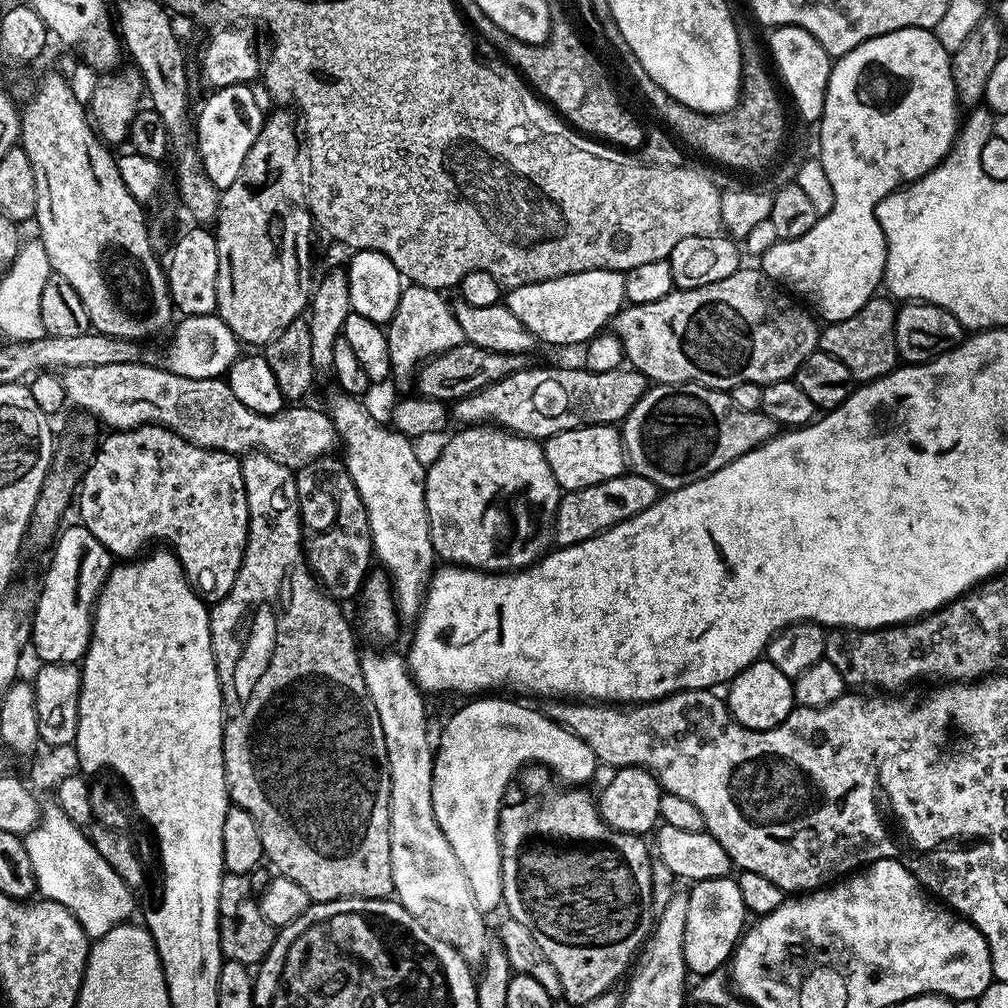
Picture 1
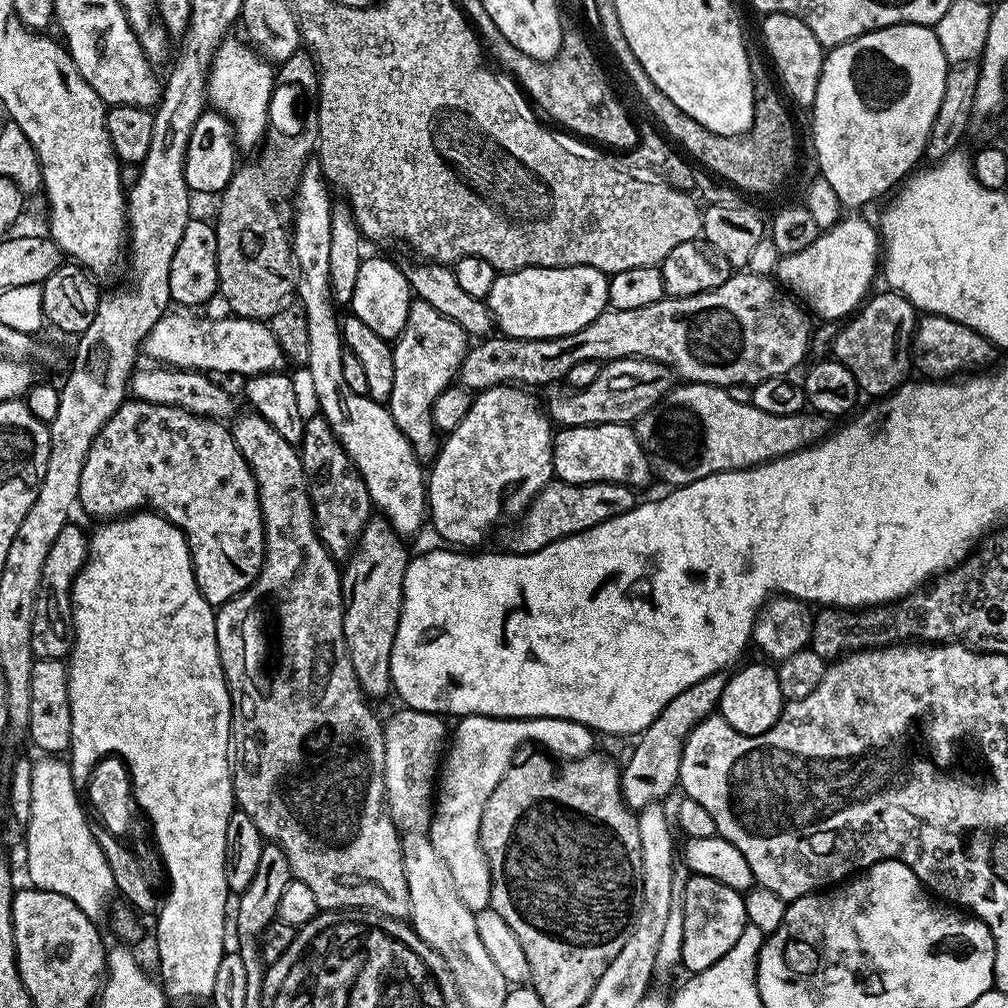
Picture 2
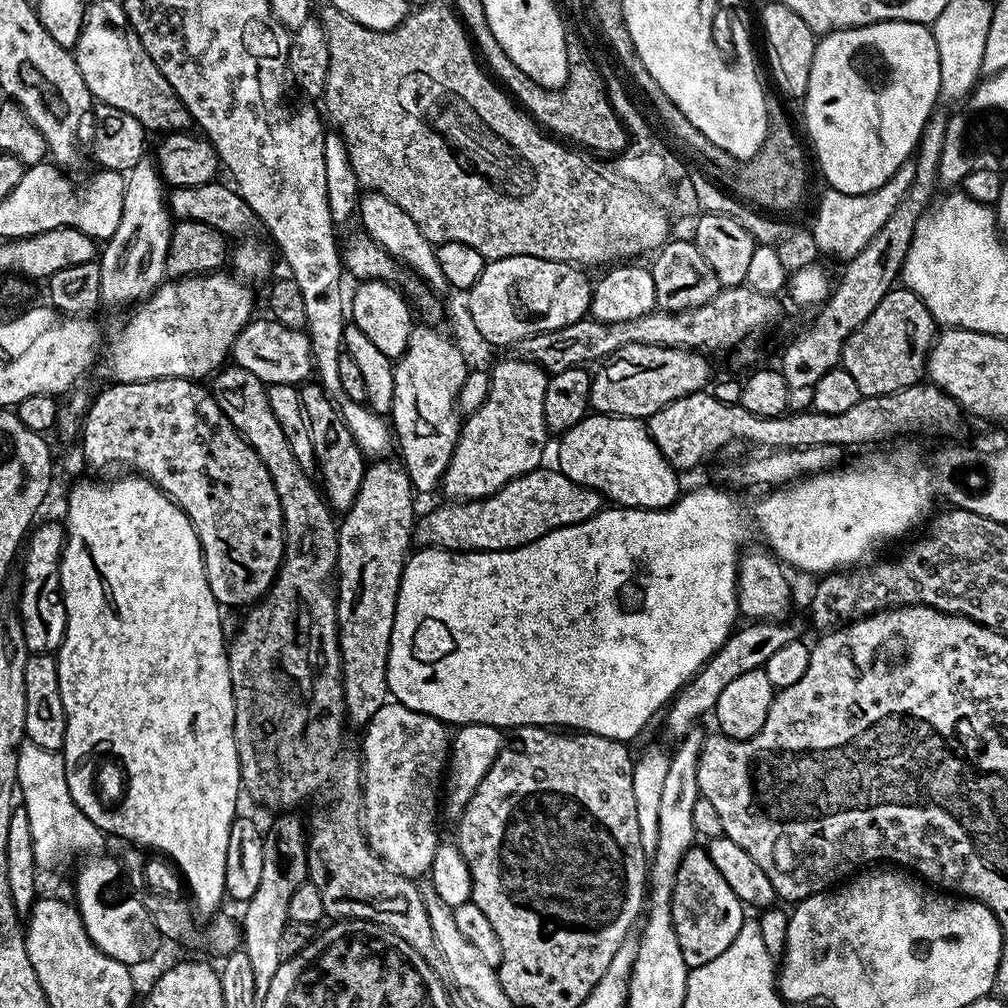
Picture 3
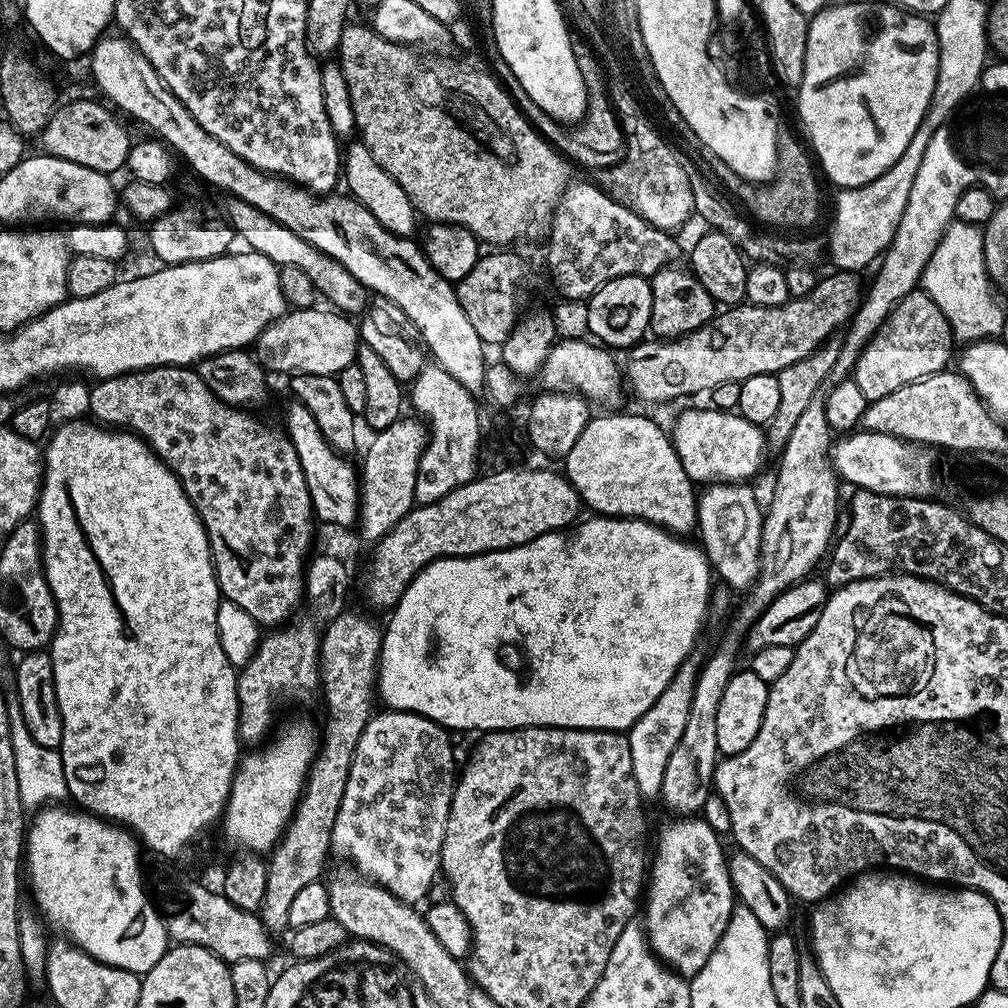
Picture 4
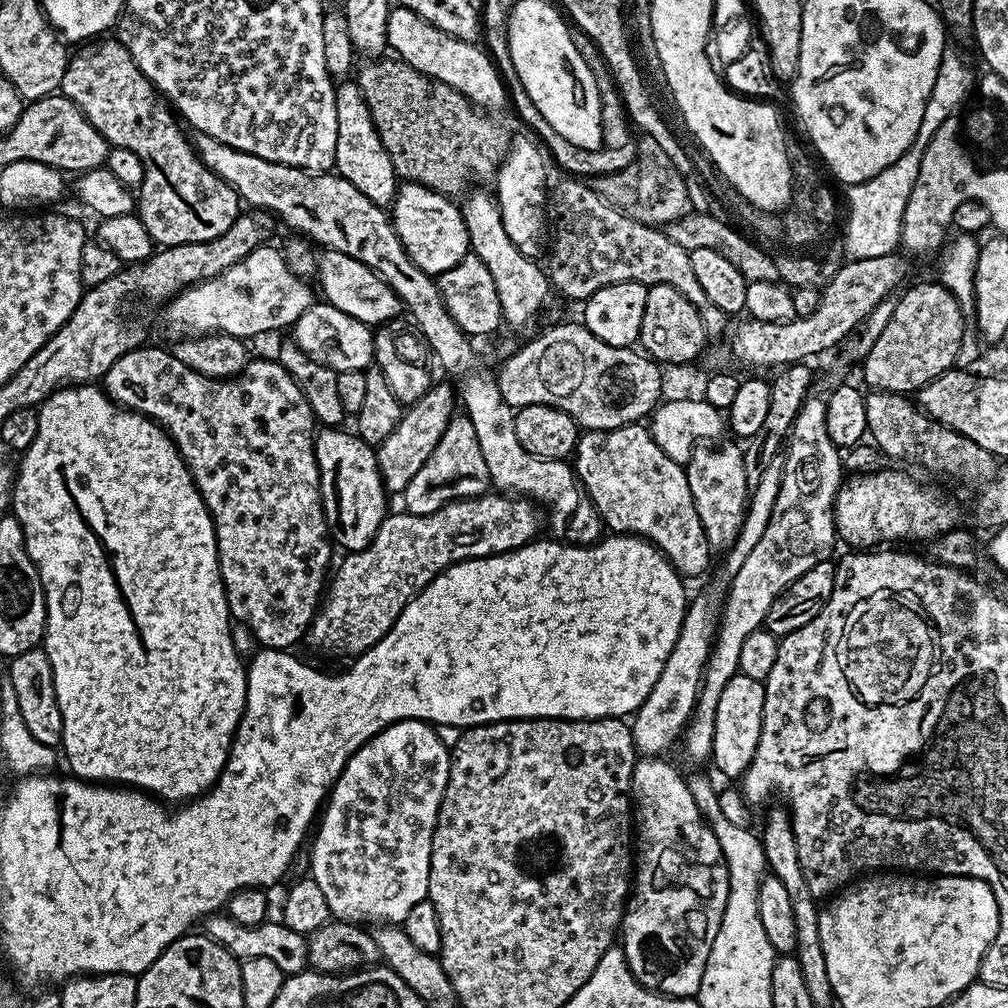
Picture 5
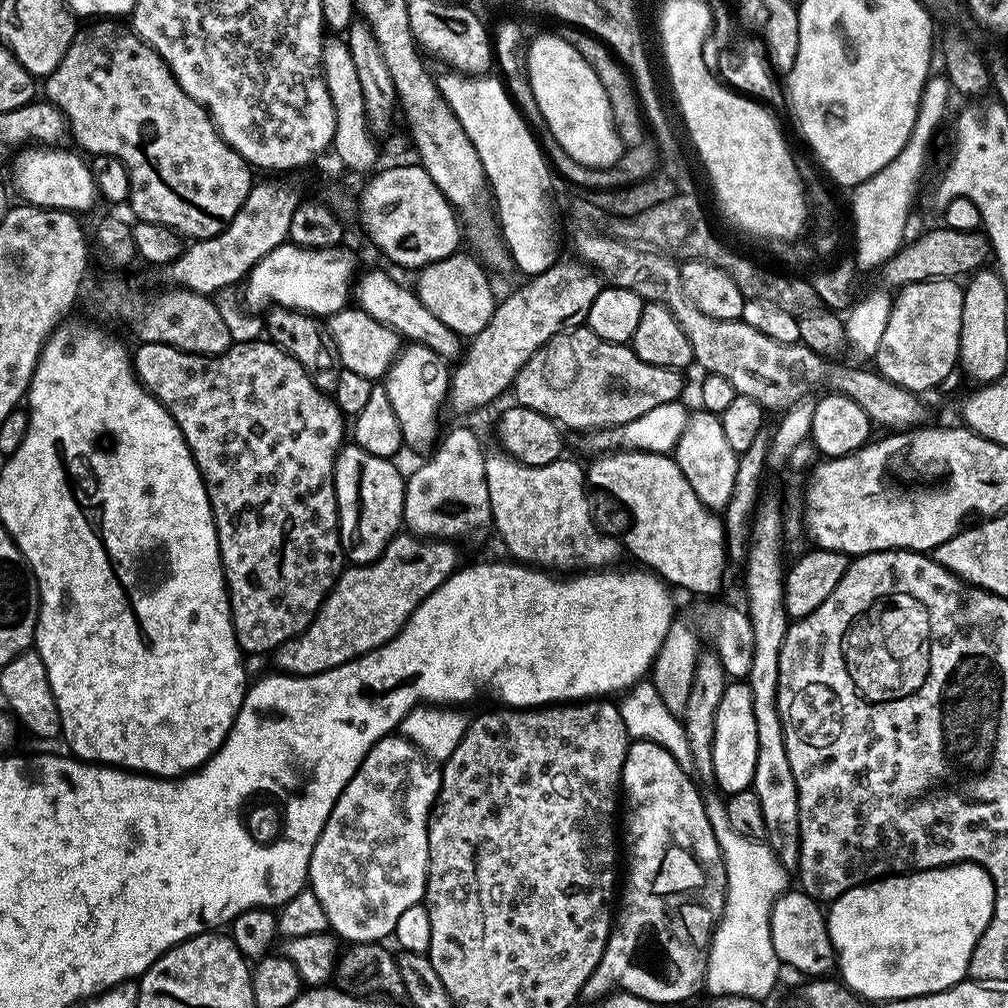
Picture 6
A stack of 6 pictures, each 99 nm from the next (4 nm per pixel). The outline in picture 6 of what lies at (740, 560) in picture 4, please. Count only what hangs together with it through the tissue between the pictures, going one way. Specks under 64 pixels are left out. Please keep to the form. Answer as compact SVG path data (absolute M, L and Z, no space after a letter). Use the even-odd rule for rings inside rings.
M696 410L691 413L682 430L682 438L678 438L674 449L676 465L682 470L686 482L690 482L690 490L702 498L707 508L723 510L734 493L735 472L738 470L738 454L726 442L722 434L722 424L717 413Z

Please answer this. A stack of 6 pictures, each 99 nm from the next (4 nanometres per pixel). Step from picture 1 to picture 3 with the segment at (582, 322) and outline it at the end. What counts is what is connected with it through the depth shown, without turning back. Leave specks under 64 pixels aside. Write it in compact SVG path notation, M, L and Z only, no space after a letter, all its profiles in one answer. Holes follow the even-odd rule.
M529 256L489 260L485 263L478 282L474 282L474 286L467 289L468 316L472 319L477 334L488 344L516 346L520 341L530 338L534 334L565 328L574 322L585 319L592 307L593 281L591 279L588 281L580 272L583 271L577 265L563 260L547 260Z

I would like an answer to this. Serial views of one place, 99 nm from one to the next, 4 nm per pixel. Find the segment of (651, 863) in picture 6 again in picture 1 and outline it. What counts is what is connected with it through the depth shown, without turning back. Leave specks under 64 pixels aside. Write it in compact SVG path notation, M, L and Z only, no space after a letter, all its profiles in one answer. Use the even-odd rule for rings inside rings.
M728 876L697 880L689 888L692 889L686 892L690 907L684 931L684 961L689 973L697 977L708 976L721 971L731 961L732 953L745 931L746 909L742 902L742 890L738 890L735 879Z

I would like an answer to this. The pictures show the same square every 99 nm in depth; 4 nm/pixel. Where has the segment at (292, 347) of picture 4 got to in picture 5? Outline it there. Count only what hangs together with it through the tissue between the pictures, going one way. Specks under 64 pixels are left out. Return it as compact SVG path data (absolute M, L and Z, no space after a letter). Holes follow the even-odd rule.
M313 302L298 318L294 325L294 343L296 347L306 350L318 361L328 368L333 368L336 373L346 370L365 371L373 363L376 354L376 342L371 327L358 318L350 318L350 314L342 314L334 305L327 302Z

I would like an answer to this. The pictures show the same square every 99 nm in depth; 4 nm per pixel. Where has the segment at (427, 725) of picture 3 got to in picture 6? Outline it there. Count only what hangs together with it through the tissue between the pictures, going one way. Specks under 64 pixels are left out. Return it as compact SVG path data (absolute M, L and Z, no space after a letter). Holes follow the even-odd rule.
M399 734L384 736L366 754L366 758L358 766L354 778L342 790L338 802L334 802L334 810L330 810L330 818L314 846L314 854L310 858L308 867L308 884L310 891L322 902L322 910L326 910L329 929L341 941L354 944L375 944L384 942L395 933L398 918L409 907L421 903L424 899L424 887L428 881L428 814L436 802L436 795L440 789L441 769L433 766L428 757Z

